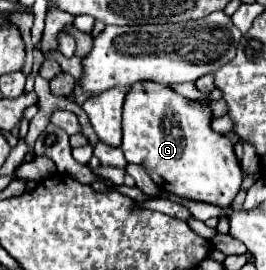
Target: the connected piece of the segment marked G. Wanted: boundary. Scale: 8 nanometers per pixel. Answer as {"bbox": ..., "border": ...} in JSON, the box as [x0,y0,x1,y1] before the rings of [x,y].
{"bbox":[121,81,243,205],"border":[[[139,81],[129,87],[123,105],[123,143],[121,143],[123,155],[129,163],[143,165],[149,177],[155,181],[155,185],[161,187],[163,191],[213,205],[231,205],[241,189],[243,169],[233,153],[233,143],[221,133],[213,131],[211,121],[213,113],[207,103],[185,99],[163,83]]]}

